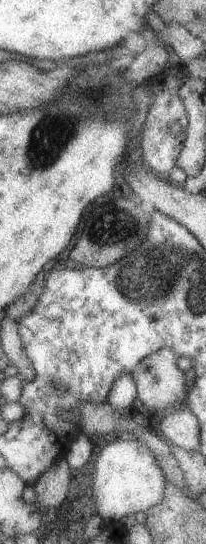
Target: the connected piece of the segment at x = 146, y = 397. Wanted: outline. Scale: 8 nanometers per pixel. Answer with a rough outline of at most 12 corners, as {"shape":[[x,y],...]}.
{"shape":[[169,347],[131,369],[140,418],[180,407],[185,373]]}

